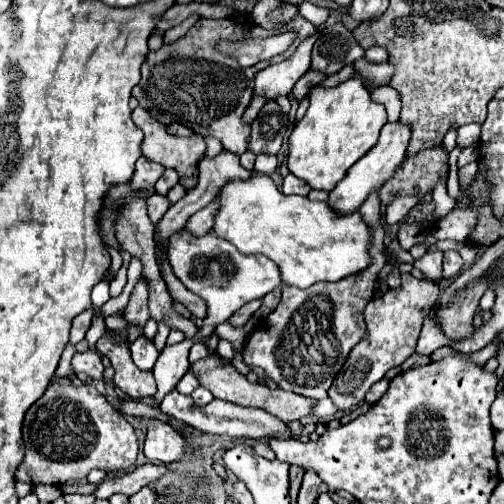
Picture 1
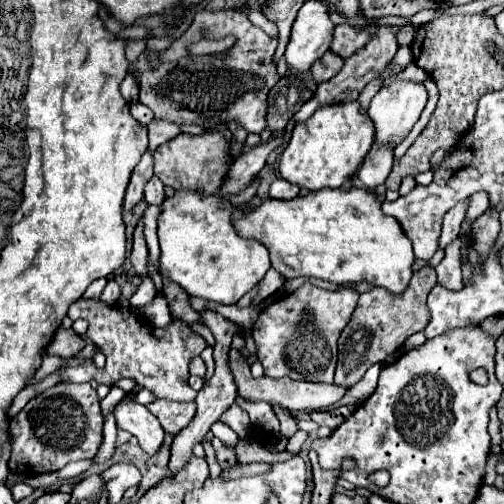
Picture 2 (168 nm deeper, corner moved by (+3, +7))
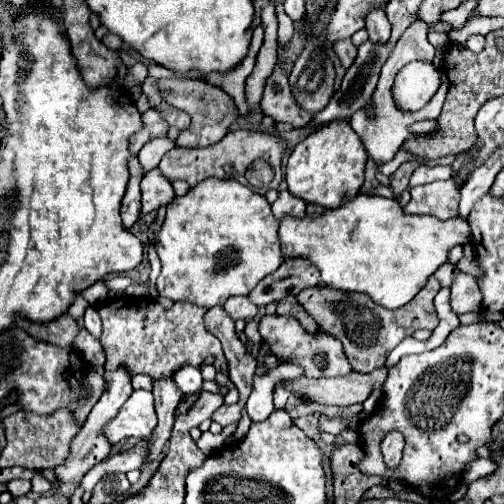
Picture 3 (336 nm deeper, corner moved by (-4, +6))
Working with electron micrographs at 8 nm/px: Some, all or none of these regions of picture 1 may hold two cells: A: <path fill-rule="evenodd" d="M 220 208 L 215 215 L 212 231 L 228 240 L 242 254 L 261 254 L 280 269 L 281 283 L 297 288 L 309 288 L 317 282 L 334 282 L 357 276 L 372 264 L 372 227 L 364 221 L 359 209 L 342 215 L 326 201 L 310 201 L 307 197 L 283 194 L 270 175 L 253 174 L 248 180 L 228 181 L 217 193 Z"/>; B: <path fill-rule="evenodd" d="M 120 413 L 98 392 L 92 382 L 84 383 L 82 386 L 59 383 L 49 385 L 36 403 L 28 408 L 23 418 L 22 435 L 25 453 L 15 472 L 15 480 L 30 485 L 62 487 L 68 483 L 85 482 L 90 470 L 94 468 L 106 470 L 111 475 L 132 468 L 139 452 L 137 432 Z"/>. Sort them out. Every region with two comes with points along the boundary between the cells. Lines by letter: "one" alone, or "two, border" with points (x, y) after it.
A: one
B: one

